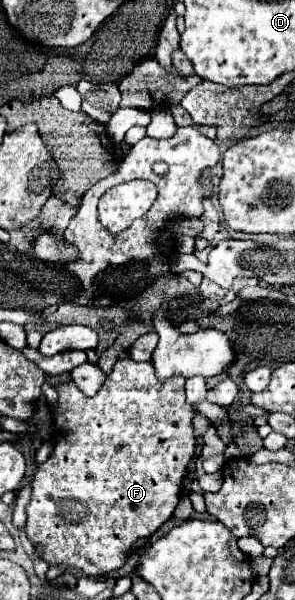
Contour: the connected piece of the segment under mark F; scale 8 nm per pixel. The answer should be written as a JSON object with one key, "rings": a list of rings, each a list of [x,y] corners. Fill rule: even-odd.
{"rings":[[[129,357],[119,359],[113,365],[113,371],[109,373],[105,385],[99,389],[97,395],[93,397],[85,397],[77,385],[73,385],[73,381],[69,383],[57,383],[57,395],[59,401],[49,405],[49,409],[53,411],[55,417],[55,445],[53,445],[53,453],[49,455],[49,459],[45,463],[41,463],[33,475],[33,495],[31,501],[27,505],[27,537],[31,539],[33,545],[43,545],[43,559],[49,565],[67,565],[67,567],[77,567],[83,575],[87,577],[103,577],[109,571],[115,571],[119,567],[125,565],[127,555],[131,553],[133,545],[141,539],[151,537],[171,515],[173,509],[179,503],[179,493],[181,493],[181,481],[187,473],[187,467],[195,455],[195,433],[193,433],[193,409],[185,403],[185,379],[183,377],[173,377],[169,381],[159,381],[155,375],[155,369],[151,363],[137,363]]]}

